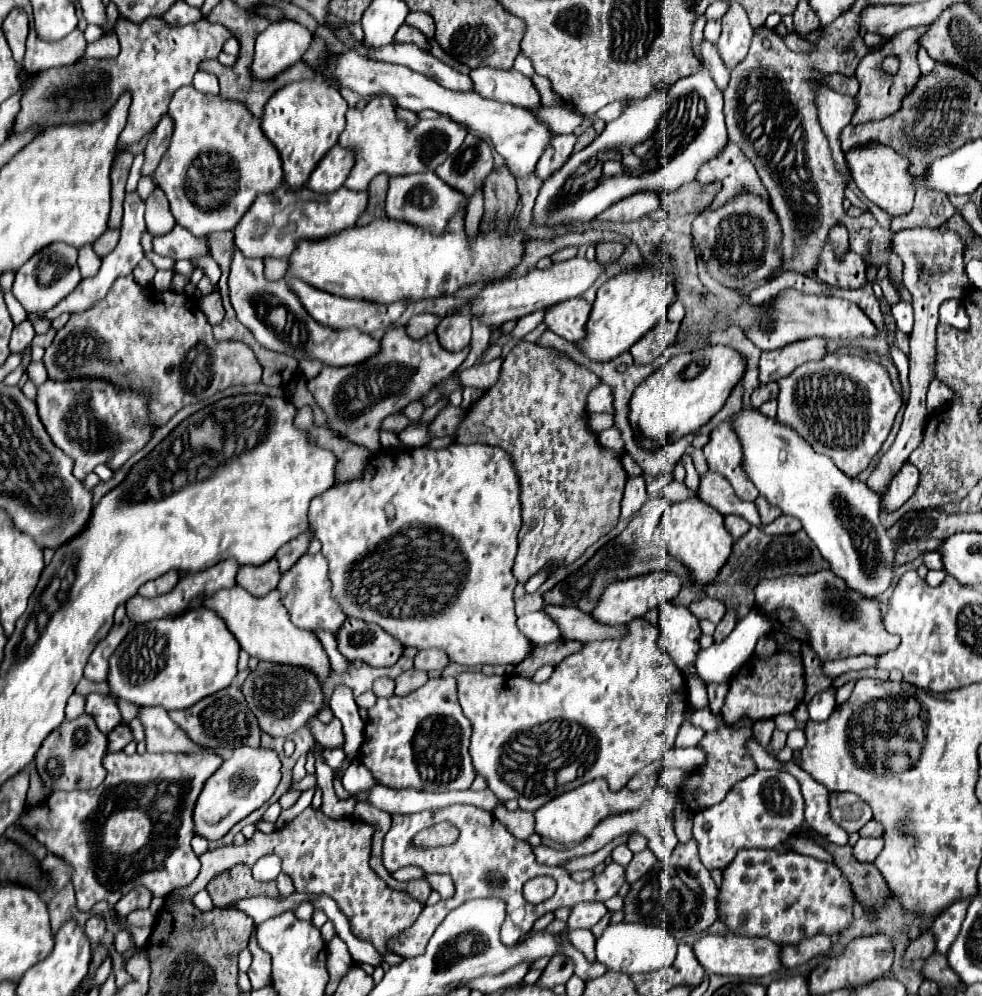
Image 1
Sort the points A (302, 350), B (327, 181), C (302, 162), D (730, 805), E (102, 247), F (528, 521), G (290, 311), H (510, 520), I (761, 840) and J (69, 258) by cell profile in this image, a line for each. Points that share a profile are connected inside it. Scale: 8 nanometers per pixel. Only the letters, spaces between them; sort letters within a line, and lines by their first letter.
A G
B
C
D I
E
F
H
J

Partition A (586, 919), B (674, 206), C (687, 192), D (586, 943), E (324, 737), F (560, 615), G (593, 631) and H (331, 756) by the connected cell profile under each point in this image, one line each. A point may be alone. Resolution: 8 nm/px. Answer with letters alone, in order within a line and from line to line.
A
B C
D
E
F G
H

